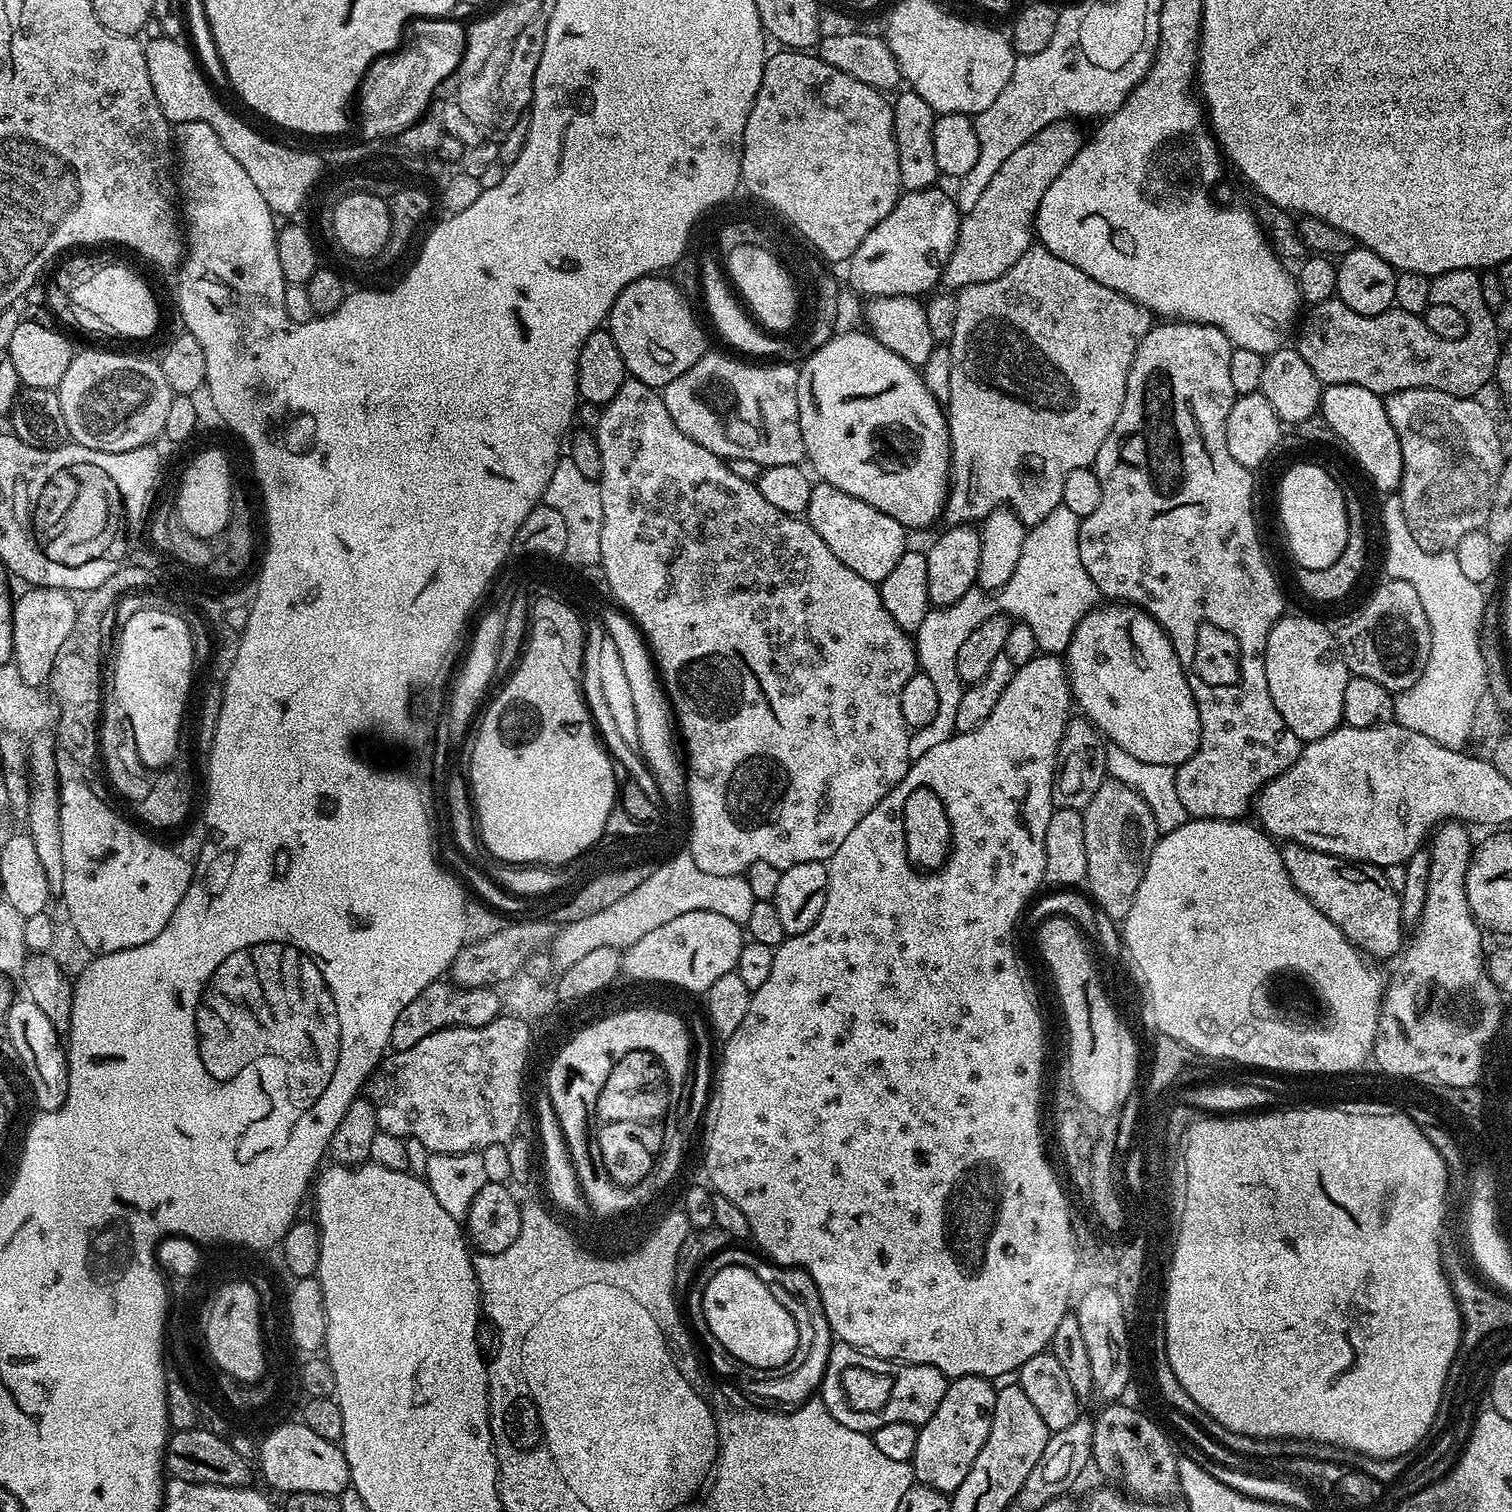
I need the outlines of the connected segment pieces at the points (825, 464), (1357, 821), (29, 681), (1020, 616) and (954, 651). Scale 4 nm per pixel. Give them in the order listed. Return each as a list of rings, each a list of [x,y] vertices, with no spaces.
[[[867,331],[842,332],[833,335],[832,339],[827,340],[825,344],[821,344],[811,353],[812,357],[804,365],[801,363],[798,368],[800,373],[798,378],[798,418],[800,419],[804,455],[807,463],[812,463],[813,469],[811,468],[811,471],[823,483],[834,486],[870,506],[874,506],[874,510],[882,510],[882,514],[890,514],[890,518],[894,518],[894,522],[898,522],[905,530],[928,528],[936,519],[938,521],[941,519],[944,502],[948,498],[952,447],[950,446],[948,418],[945,409],[934,398],[934,394],[930,394],[930,390],[926,390],[923,375],[913,365],[907,364],[902,358],[898,358],[898,354],[894,354],[894,350],[886,350],[886,346],[879,344]]]
[[[1395,722],[1381,728],[1350,728],[1341,726],[1335,728],[1330,734],[1326,734],[1317,740],[1307,741],[1301,747],[1300,756],[1294,762],[1294,766],[1287,768],[1278,778],[1274,778],[1254,801],[1254,812],[1260,815],[1259,827],[1263,828],[1269,836],[1280,842],[1291,842],[1312,848],[1316,852],[1325,852],[1331,856],[1339,856],[1342,860],[1351,860],[1361,864],[1374,864],[1378,868],[1391,870],[1392,867],[1403,865],[1406,860],[1404,852],[1404,834],[1425,835],[1424,820],[1428,816],[1428,800],[1470,800],[1470,798],[1488,798],[1488,770],[1492,764],[1491,759],[1479,760],[1476,756],[1467,756],[1467,751],[1450,750],[1446,746],[1438,746],[1426,734],[1414,734],[1414,730],[1406,730],[1401,724]]]
[[[29,587],[19,597],[15,597],[12,606],[12,660],[26,686],[43,689],[51,681],[54,670],[54,658],[58,650],[62,650],[62,642],[70,638],[70,630],[74,630],[74,622],[78,613],[78,604],[74,601],[73,593],[62,588]]]
[[[1062,506],[1055,508],[1038,524],[1028,528],[1028,536],[1022,542],[1022,554],[1018,558],[1018,566],[1014,569],[1014,578],[1006,582],[1006,586],[995,593],[994,600],[1001,613],[1015,618],[1034,630],[1037,649],[1046,654],[1050,648],[1056,648],[1056,560],[1076,560],[1078,550],[1078,534],[1081,517]]]
[[[974,587],[966,594],[962,594],[962,598],[958,598],[958,602],[954,602],[950,607],[933,607],[929,610],[922,626],[918,626],[914,633],[918,668],[926,674],[926,678],[930,678],[934,691],[938,693],[938,714],[934,714],[930,726],[915,729],[909,735],[909,761],[922,758],[922,754],[927,754],[929,750],[934,750],[934,746],[956,735],[954,717],[958,715],[958,702],[962,702],[962,694],[966,687],[958,674],[958,646],[962,646],[962,642],[966,642],[966,638],[970,638],[970,634],[974,634],[978,626],[982,626],[987,616],[993,615],[992,600],[993,597],[989,593]]]

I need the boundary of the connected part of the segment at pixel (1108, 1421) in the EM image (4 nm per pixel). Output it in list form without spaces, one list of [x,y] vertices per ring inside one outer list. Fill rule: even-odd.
[[[1112,1408],[1100,1417],[1100,1425],[1092,1439],[1092,1459],[1105,1481],[1111,1482],[1127,1495],[1145,1502],[1168,1502],[1179,1489],[1178,1448],[1163,1437],[1143,1416],[1124,1408]]]

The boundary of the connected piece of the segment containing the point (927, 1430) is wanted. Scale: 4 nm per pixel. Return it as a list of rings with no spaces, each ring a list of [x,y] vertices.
[[[957,1376],[949,1383],[938,1410],[918,1428],[918,1446],[914,1446],[910,1463],[913,1477],[919,1483],[945,1494],[962,1486],[970,1466],[974,1466],[974,1458],[978,1458],[978,1450],[986,1446],[996,1393],[993,1381],[983,1376]]]

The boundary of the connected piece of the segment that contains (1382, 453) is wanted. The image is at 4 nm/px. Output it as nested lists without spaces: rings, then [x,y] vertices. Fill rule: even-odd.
[[[1329,384],[1323,389],[1320,398],[1319,415],[1324,416],[1326,422],[1334,430],[1339,443],[1352,451],[1352,456],[1364,467],[1366,475],[1372,479],[1372,484],[1384,494],[1392,494],[1400,487],[1402,478],[1402,446],[1398,442],[1398,434],[1394,434],[1394,426],[1390,426],[1388,412],[1384,409],[1384,400],[1370,390],[1363,389],[1356,384]]]

